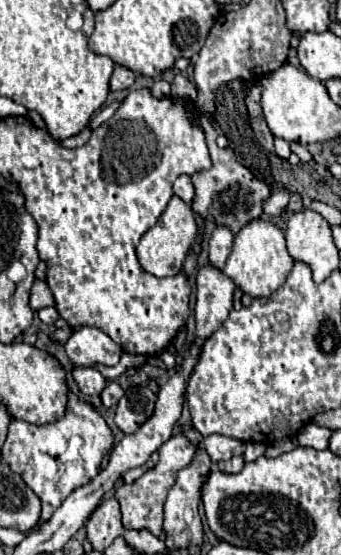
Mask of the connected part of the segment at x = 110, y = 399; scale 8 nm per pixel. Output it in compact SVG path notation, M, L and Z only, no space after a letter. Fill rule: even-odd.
M109 381L109 383L105 385L103 393L101 393L101 399L103 399L103 405L105 405L105 407L115 407L121 397L123 397L123 389L121 389L121 385L115 383L115 381Z

